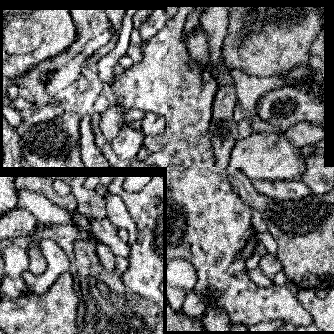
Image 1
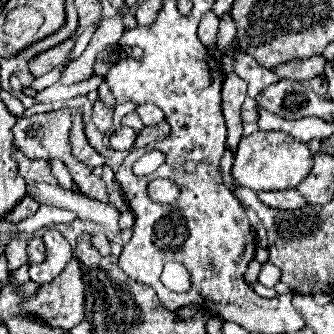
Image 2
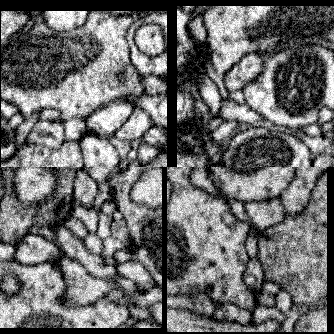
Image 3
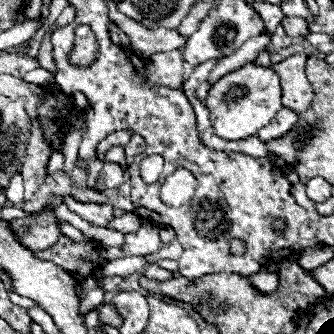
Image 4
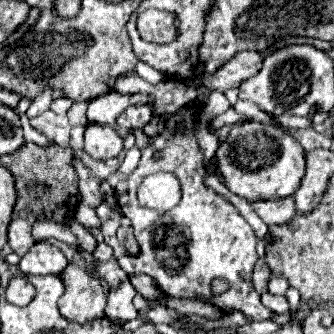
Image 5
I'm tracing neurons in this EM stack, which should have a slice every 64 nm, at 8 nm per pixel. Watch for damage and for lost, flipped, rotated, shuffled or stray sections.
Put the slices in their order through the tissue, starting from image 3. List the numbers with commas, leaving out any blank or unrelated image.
3, 5, 4, 2, 1

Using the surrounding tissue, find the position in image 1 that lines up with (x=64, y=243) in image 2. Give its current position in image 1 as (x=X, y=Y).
(x=61, y=256)

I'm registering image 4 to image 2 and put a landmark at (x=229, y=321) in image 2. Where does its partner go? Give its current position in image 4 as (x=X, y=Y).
(x=311, y=250)

